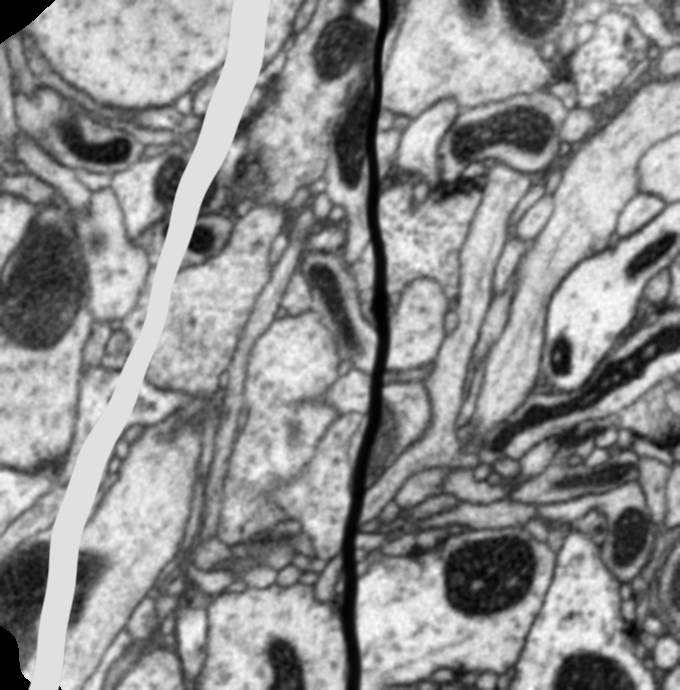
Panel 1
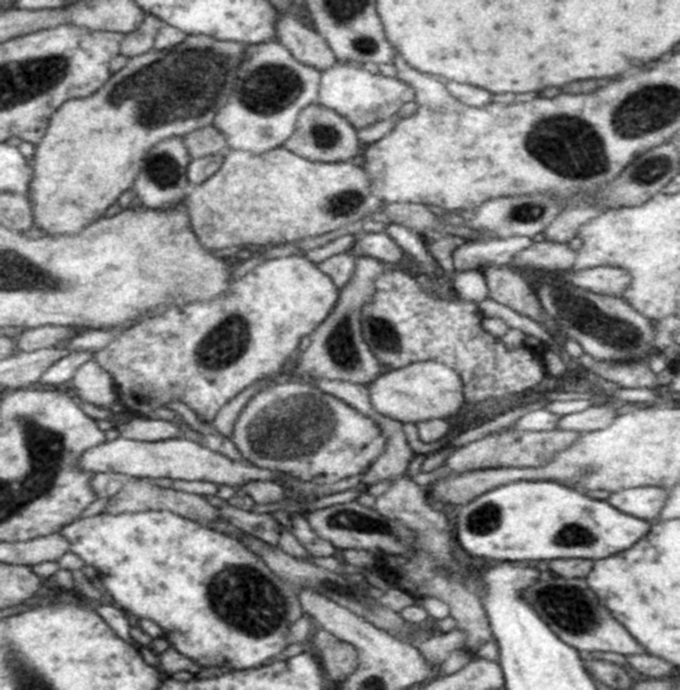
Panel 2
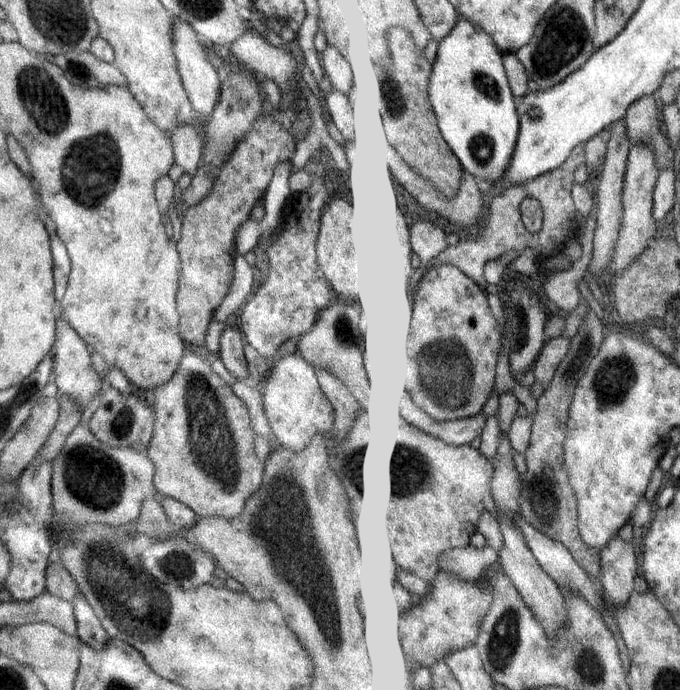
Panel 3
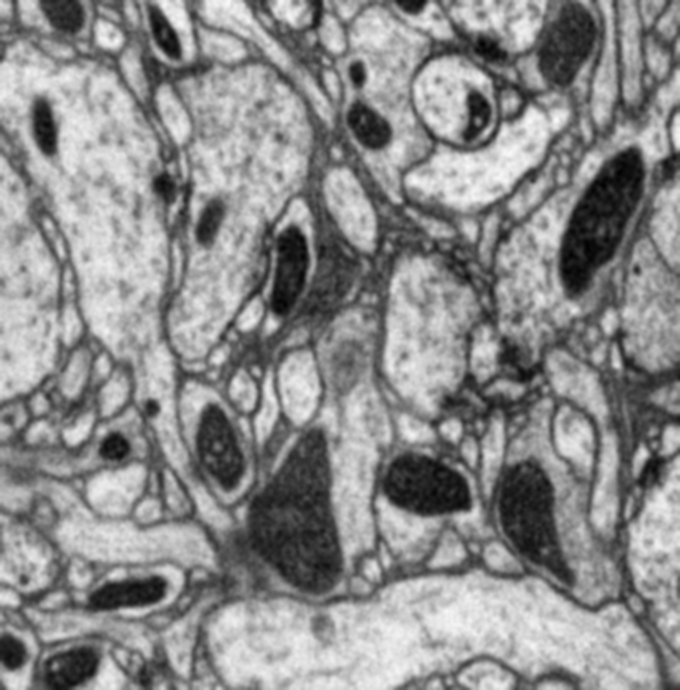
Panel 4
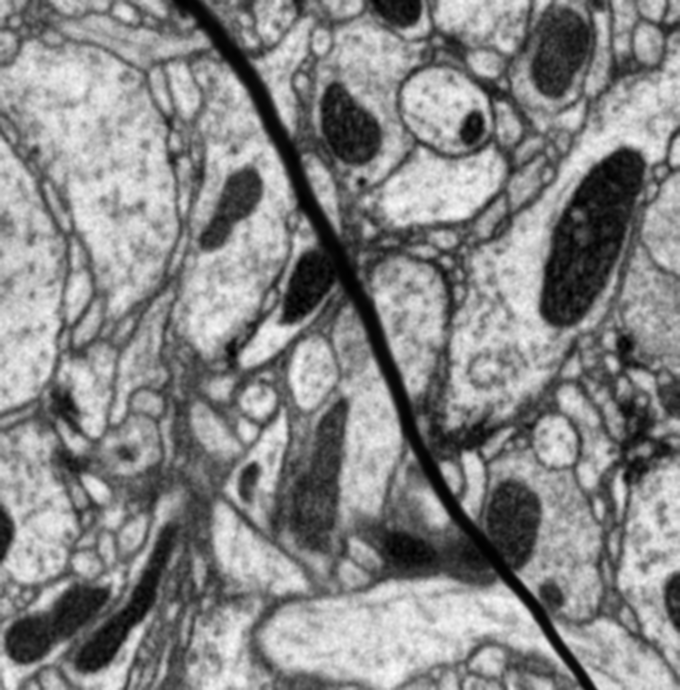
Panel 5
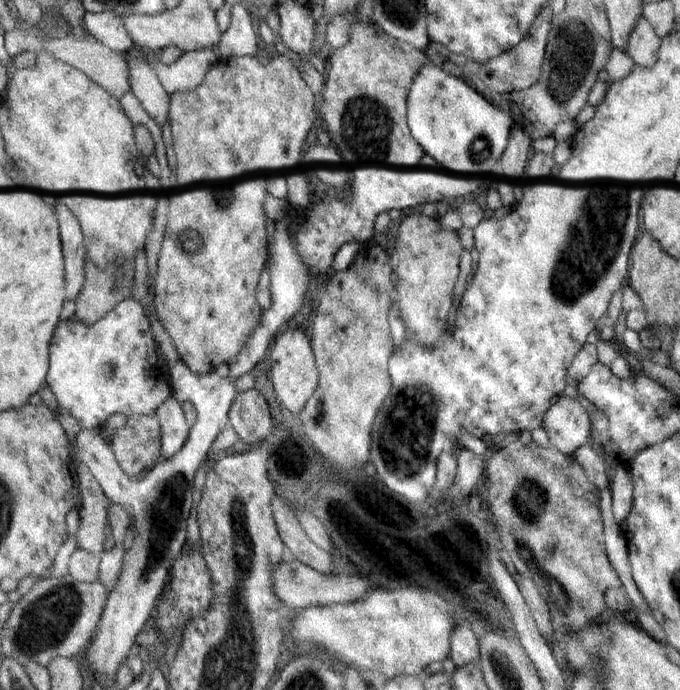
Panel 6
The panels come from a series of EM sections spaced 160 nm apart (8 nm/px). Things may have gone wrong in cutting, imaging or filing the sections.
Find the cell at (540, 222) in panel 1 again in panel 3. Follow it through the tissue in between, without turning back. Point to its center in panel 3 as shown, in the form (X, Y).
(335, 65)

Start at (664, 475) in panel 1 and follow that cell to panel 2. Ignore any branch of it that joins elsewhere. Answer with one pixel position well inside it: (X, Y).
(436, 649)

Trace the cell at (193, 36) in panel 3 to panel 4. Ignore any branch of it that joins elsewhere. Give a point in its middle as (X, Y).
(168, 21)

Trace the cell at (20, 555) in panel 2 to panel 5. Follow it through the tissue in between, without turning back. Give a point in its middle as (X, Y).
(599, 454)

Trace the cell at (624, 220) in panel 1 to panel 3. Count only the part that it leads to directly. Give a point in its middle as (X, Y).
(440, 16)

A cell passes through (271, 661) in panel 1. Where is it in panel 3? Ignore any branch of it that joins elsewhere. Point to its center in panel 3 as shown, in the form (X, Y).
(519, 654)

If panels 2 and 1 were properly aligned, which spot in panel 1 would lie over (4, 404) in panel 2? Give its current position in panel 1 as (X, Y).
(200, 650)

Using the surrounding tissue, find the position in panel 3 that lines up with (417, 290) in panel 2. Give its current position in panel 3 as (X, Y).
(253, 284)

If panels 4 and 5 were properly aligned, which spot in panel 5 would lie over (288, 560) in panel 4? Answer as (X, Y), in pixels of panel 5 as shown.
(299, 553)

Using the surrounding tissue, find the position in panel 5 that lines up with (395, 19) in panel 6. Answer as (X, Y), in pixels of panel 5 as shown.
(385, 17)

